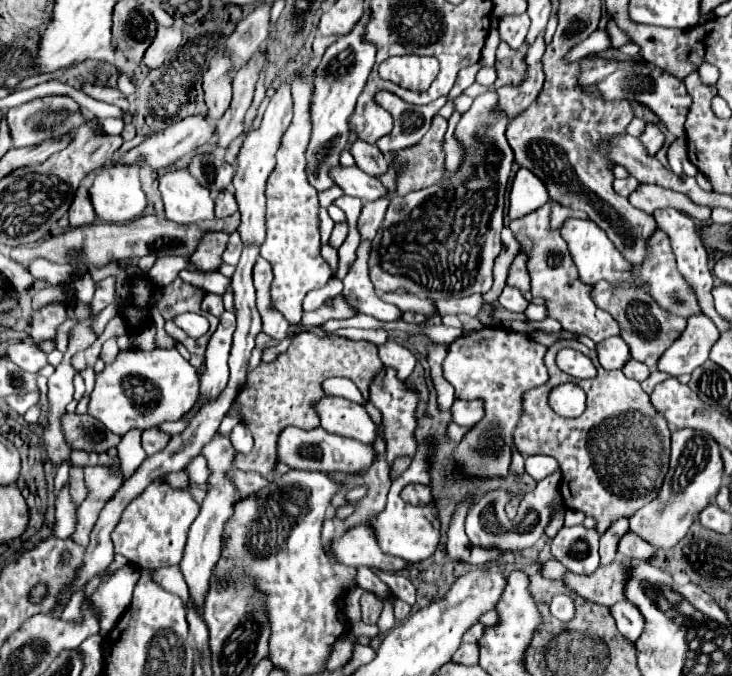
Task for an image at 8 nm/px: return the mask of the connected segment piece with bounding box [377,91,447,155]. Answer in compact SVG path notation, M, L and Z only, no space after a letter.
M393 93L377 95L377 103L393 115L393 131L377 141L377 147L389 155L395 149L405 149L421 141L427 133L433 115L447 103L447 97L441 97L429 105L409 105Z

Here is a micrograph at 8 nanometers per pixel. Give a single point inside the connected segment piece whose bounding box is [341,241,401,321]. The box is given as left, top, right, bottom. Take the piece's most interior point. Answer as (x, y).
(358, 291)

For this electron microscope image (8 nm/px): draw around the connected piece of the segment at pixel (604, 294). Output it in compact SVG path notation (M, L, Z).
M597 283L593 287L593 301L601 309L615 315L615 319L621 323L621 337L631 349L631 357L645 363L649 369L657 367L657 361L663 355L663 351L669 349L673 345L673 341L679 339L681 333L687 327L685 317L667 313L649 295L647 287L635 287L633 283L631 285L621 285L621 287L613 287L609 283Z

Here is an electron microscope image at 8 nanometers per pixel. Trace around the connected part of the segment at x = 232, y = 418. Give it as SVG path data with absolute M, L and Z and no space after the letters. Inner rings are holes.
M231 409L227 415L225 415L225 419L221 421L221 427L219 427L219 435L229 435L231 433L231 429L237 425L237 421L239 421L239 415L237 415L237 411L235 409Z

